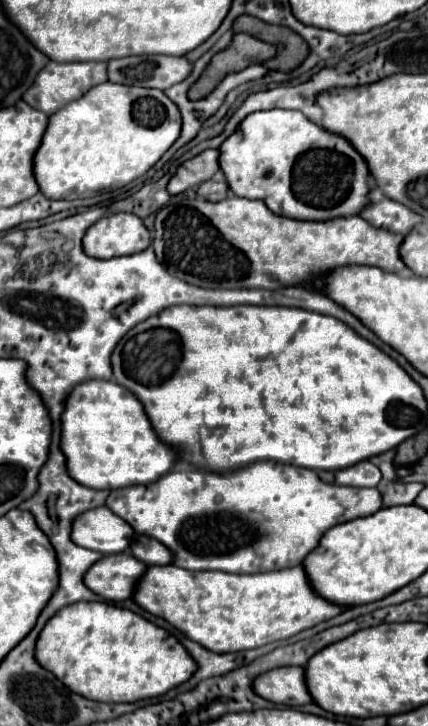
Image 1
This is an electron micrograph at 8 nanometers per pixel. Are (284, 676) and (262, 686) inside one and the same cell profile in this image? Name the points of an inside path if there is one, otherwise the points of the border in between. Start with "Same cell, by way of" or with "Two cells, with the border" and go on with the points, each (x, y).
Same cell, by way of (270, 675)

